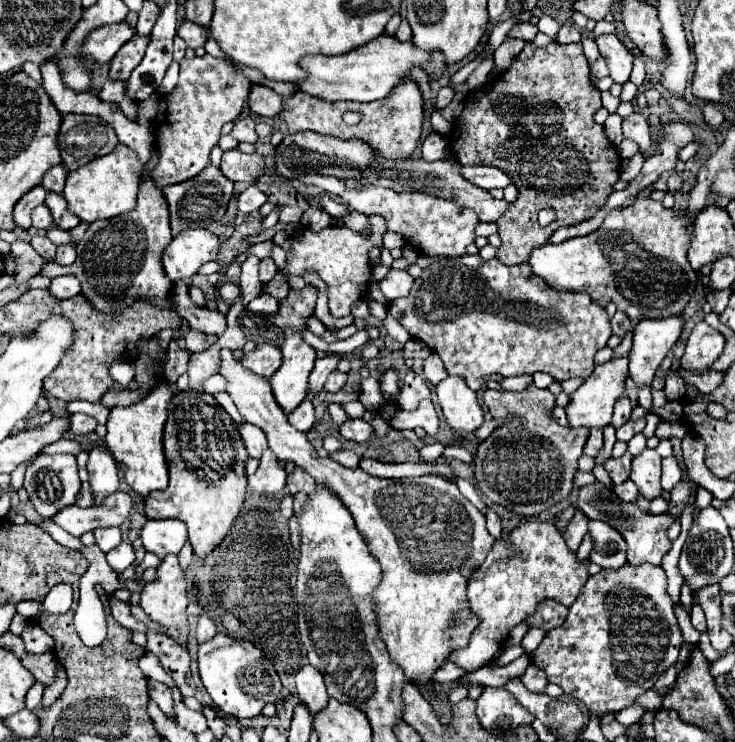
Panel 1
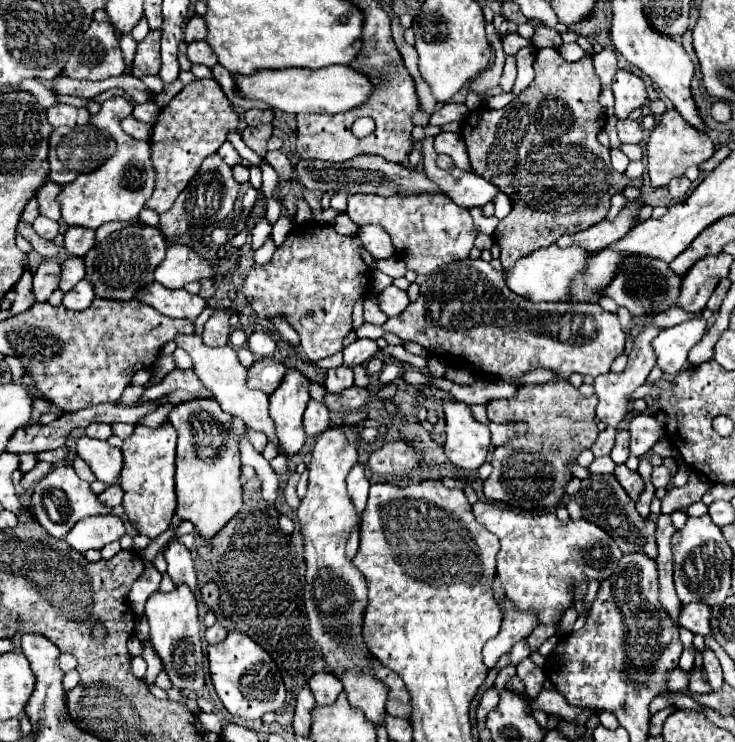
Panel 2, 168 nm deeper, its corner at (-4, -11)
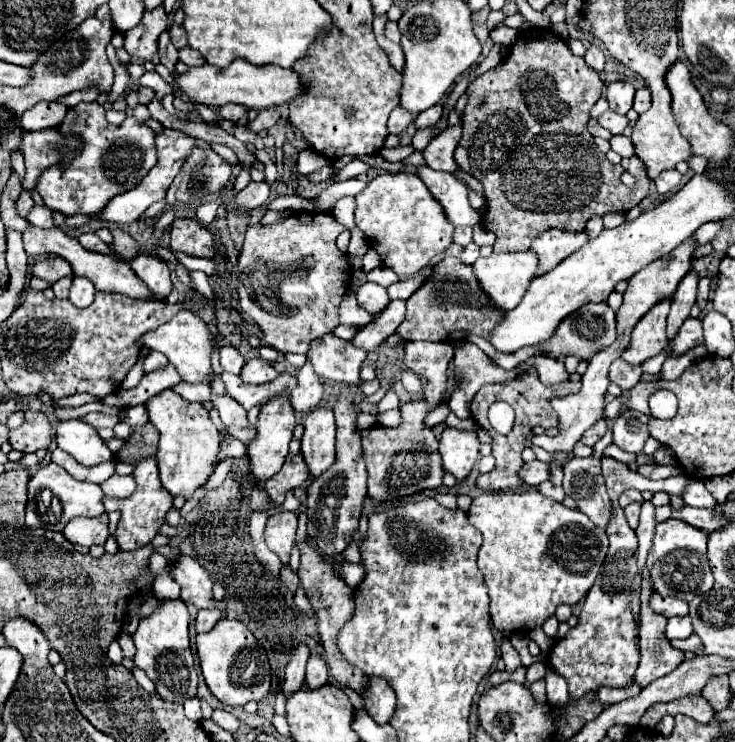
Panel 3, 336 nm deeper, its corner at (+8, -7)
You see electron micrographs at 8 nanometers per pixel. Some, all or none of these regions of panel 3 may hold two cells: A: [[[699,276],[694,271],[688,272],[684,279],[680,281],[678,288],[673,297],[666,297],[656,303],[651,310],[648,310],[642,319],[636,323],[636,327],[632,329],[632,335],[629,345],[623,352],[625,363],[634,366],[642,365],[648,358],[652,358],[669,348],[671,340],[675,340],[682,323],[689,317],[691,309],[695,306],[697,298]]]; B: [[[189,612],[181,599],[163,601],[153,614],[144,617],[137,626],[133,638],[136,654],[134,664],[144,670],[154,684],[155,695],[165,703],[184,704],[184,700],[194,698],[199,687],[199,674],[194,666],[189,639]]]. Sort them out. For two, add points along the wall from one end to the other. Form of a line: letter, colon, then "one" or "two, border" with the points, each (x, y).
A: two, border (673, 297), (666, 317), (666, 336), (670, 341)
B: one

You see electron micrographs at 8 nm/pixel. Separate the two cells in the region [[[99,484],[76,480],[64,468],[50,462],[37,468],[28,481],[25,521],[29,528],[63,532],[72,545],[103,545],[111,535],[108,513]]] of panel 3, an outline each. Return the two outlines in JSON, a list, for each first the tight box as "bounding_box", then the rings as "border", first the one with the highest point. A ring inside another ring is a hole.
[{"bounding_box":[25,462,105,532],"border":[[[50,462],[37,468],[28,481],[25,521],[29,528],[63,532],[72,518],[105,514],[104,492],[99,484],[76,480],[64,468]]]},{"bounding_box":[63,513,111,548],"border":[[[108,513],[96,517],[72,518],[64,527],[63,534],[72,545],[88,548],[103,545],[111,535]]]}]

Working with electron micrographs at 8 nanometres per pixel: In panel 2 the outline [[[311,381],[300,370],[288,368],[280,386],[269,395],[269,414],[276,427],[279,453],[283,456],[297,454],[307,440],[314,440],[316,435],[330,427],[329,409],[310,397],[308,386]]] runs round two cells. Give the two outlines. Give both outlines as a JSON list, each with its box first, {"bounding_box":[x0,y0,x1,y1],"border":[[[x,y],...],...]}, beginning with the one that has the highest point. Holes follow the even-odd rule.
[{"bounding_box":[269,368,310,456],"border":[[[288,368],[282,383],[269,395],[269,414],[276,427],[279,453],[291,456],[300,452],[307,442],[303,429],[303,415],[310,392],[308,379],[296,368]]]},{"bounding_box":[303,399,330,440],"border":[[[310,399],[303,415],[303,429],[308,440],[314,440],[330,426],[329,409],[324,403]]]}]

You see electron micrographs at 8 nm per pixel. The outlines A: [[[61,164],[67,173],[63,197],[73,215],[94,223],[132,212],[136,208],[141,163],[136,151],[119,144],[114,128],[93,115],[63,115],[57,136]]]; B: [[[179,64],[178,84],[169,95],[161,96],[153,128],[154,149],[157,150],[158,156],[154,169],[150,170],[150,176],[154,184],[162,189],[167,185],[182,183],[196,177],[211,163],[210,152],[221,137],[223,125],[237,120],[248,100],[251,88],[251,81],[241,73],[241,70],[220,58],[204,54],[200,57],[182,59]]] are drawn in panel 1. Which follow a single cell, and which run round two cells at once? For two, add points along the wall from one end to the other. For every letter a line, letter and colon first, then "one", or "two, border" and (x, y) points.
A: two, border (118, 144), (106, 154), (98, 156), (82, 166), (69, 171)
B: one

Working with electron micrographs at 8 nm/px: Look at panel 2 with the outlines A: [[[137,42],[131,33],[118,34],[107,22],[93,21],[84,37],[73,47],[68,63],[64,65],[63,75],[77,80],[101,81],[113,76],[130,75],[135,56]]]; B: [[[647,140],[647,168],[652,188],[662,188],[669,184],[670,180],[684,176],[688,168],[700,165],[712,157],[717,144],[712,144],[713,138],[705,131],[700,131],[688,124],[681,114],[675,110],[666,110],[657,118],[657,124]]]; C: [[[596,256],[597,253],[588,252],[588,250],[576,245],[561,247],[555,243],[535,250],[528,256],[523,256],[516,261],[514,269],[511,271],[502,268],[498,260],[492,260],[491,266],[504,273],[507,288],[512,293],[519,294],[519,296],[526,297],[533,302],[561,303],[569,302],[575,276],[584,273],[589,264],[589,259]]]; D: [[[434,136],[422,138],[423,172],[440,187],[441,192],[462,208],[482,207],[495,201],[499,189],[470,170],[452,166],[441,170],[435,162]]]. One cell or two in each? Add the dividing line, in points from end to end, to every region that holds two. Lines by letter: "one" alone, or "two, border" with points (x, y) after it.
A: two, border (120, 34), (117, 40), (123, 57), (124, 73)
B: one
C: one
D: one

